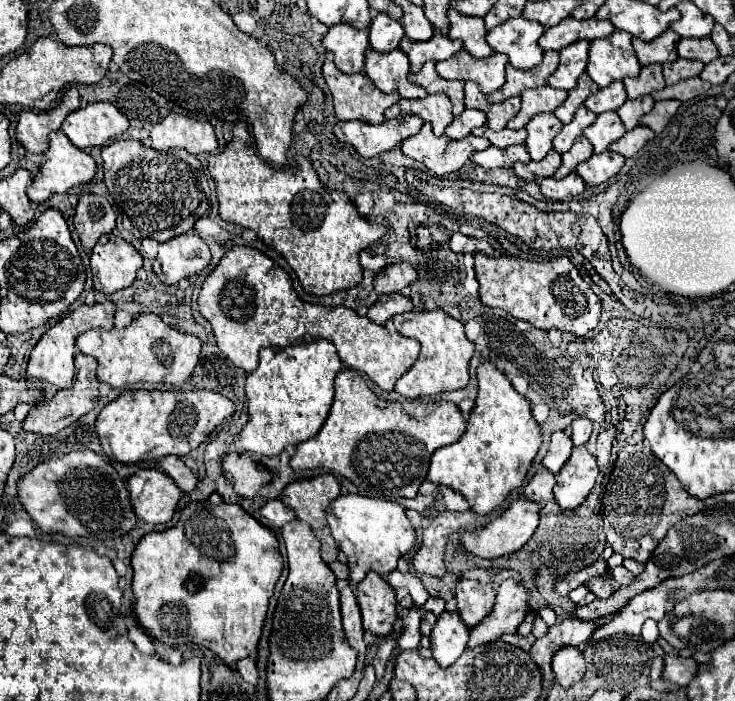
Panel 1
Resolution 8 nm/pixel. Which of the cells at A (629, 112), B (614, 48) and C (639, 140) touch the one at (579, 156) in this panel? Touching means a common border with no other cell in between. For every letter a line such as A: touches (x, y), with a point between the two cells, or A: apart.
A: apart
B: apart
C: apart

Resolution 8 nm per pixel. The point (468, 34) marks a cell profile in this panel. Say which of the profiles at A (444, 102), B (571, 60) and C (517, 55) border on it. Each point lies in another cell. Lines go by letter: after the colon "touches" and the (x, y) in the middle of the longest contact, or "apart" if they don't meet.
A: apart
B: apart
C: touches (488, 43)

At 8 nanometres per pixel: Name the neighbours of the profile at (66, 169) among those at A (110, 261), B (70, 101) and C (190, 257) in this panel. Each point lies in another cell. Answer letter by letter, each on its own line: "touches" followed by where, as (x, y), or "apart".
A: apart
B: touches (48, 141)
C: apart

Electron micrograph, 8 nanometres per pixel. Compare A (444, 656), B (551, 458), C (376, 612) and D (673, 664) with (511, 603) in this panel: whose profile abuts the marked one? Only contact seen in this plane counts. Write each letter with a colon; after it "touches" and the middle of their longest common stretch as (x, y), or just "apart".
A: touches (468, 637)
B: apart
C: apart
D: apart

